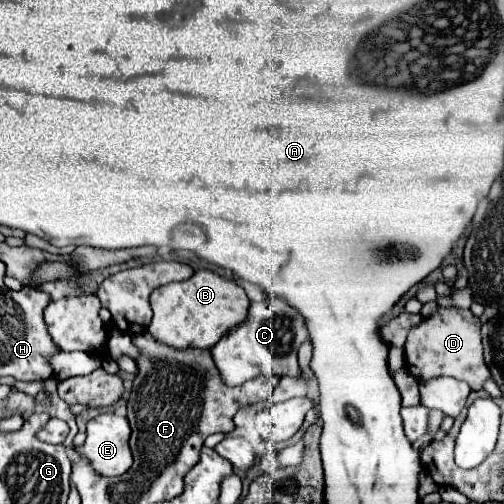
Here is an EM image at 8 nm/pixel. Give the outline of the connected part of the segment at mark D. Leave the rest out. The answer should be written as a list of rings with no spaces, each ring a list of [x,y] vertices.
[[[442,309],[424,319],[418,329],[410,331],[410,337],[404,345],[406,351],[406,369],[414,373],[418,379],[430,379],[448,375],[460,381],[466,381],[474,391],[482,389],[482,381],[490,377],[490,371],[482,357],[482,341],[480,341],[480,319],[470,311],[462,309]]]

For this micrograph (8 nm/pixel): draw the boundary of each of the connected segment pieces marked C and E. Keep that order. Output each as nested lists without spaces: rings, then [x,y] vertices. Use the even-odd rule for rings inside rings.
[[[266,297],[262,303],[252,303],[248,317],[236,329],[226,333],[214,347],[212,359],[220,371],[222,383],[228,387],[242,385],[260,375],[276,375],[276,377],[298,377],[298,349],[306,341],[306,327],[296,309],[286,305],[278,297]],[[270,307],[278,307],[272,311]]]
[[[102,413],[88,421],[88,437],[76,453],[90,463],[90,467],[102,477],[118,477],[132,465],[132,453],[128,447],[130,425],[126,417],[114,413]]]

